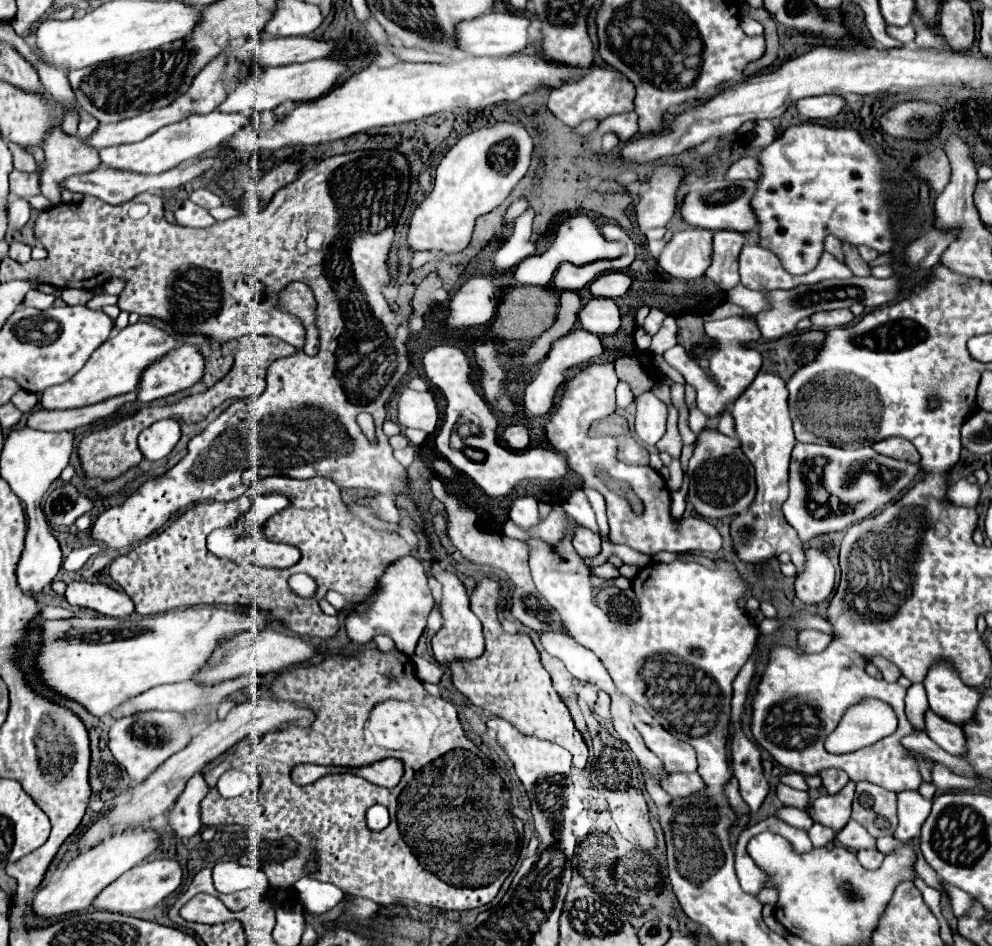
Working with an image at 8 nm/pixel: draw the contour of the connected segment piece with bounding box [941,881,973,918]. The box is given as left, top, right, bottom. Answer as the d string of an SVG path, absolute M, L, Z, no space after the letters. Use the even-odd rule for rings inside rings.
M941 882L950 897L953 912L957 918L964 915L972 906L973 898L963 890L947 883Z

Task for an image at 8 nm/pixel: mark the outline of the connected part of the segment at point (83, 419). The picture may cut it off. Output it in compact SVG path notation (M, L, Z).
M128 392L116 398L108 398L104 402L92 404L92 406L82 406L82 408L74 408L74 410L40 410L28 416L28 426L36 428L36 430L52 430L52 432L60 432L60 430L76 430L80 426L88 426L96 420L108 418L114 412L118 412L124 404L134 402L138 396L138 392Z

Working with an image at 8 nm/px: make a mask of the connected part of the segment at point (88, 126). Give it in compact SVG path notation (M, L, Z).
M82 112L80 114L80 126L78 126L78 136L80 138L88 138L94 130L98 128L98 122L96 122L96 118L92 118L90 114L86 114L86 112Z

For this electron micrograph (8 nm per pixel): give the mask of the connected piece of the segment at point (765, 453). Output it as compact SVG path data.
M758 372L746 392L734 402L730 414L736 422L736 434L742 442L742 452L752 462L758 482L758 494L754 504L746 512L738 514L730 524L734 550L740 560L756 566L760 566L762 560L788 552L794 566L798 568L797 572L800 572L804 568L804 544L796 538L796 530L788 526L780 508L782 502L788 498L788 464L796 444L792 420L788 414L786 382L780 380L776 374Z

